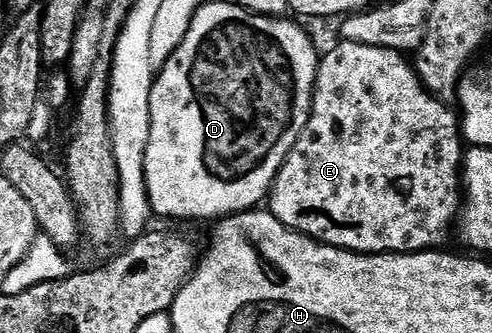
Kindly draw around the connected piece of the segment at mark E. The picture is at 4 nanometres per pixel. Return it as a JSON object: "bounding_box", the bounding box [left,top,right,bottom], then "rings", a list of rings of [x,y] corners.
{"bounding_box":[267,41,463,255],"rings":[[[344,41],[338,42],[338,47],[333,47],[329,52],[320,56],[317,65],[317,84],[313,86],[313,108],[309,114],[307,125],[303,129],[303,133],[299,137],[299,141],[291,149],[291,153],[287,157],[287,161],[279,169],[277,180],[273,182],[273,190],[267,199],[268,210],[273,212],[273,215],[284,225],[290,227],[292,231],[302,231],[304,235],[309,235],[312,239],[319,243],[326,243],[328,247],[341,247],[345,251],[355,251],[358,253],[368,253],[370,255],[383,255],[386,253],[412,253],[415,251],[431,251],[441,249],[446,246],[445,242],[449,239],[449,230],[454,230],[455,220],[458,218],[459,212],[463,206],[463,132],[459,122],[459,115],[456,110],[449,108],[450,104],[444,99],[438,99],[436,95],[431,94],[424,85],[421,84],[421,79],[417,75],[417,68],[412,62],[409,63],[404,54],[391,49],[383,49],[375,45],[363,45],[362,43],[347,43]]]}

